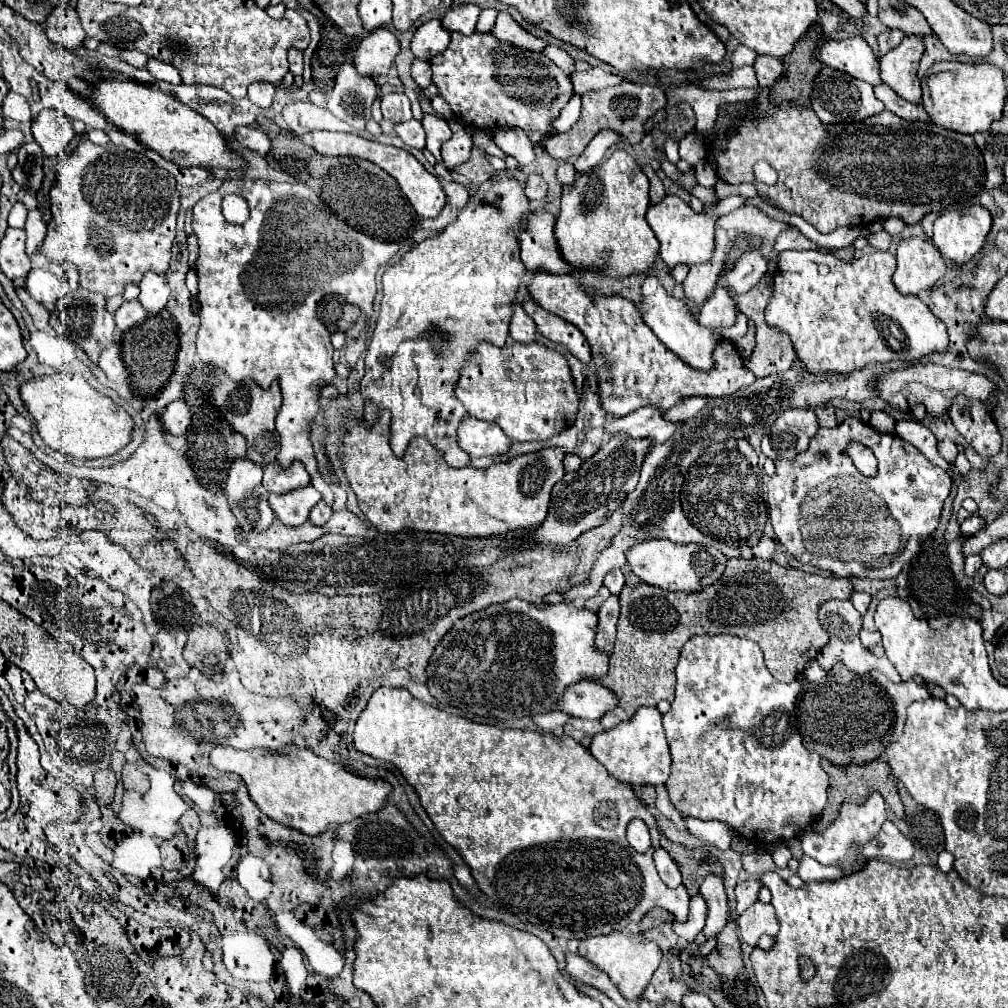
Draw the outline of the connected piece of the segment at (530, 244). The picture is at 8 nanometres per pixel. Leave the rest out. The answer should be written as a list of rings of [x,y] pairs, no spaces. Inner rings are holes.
[[[550,212],[528,214],[528,228],[520,234],[522,262],[528,272],[548,270],[552,274],[572,274],[576,268],[568,264],[554,236],[556,216]]]

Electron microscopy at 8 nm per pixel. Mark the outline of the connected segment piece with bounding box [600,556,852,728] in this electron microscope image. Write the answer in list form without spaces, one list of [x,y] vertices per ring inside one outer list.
[[[730,558],[726,564],[724,574],[716,584],[710,584],[708,588],[700,592],[668,592],[662,588],[652,588],[644,584],[636,574],[626,574],[626,584],[620,594],[620,618],[618,618],[618,634],[614,642],[614,650],[610,656],[610,668],[608,674],[600,684],[612,688],[618,692],[620,706],[616,712],[608,712],[604,720],[604,728],[614,728],[620,722],[632,718],[636,714],[636,708],[642,706],[656,706],[660,700],[674,700],[674,684],[676,684],[676,664],[682,646],[688,638],[696,634],[734,634],[754,640],[766,660],[766,666],[770,674],[780,682],[792,682],[796,676],[804,672],[804,666],[818,656],[818,652],[828,644],[828,634],[818,622],[818,606],[826,600],[838,598],[846,600],[852,592],[852,584],[848,578],[824,578],[816,574],[808,574],[802,570],[796,570],[792,566],[780,566],[772,560],[762,558]]]

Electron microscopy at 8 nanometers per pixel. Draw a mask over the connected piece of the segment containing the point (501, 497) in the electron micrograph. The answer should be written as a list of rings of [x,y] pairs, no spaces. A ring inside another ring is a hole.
[[[350,422],[348,426],[350,434],[340,448],[340,460],[358,496],[360,510],[380,532],[416,528],[422,532],[482,538],[516,528],[536,528],[548,516],[552,486],[566,474],[562,464],[566,452],[562,448],[522,454],[484,470],[472,466],[450,468],[426,440],[412,440],[404,460],[400,460],[392,456],[382,432],[368,432],[364,422]]]

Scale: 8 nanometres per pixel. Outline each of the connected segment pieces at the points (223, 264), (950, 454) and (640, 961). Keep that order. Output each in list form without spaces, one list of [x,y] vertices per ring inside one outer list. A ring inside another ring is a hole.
[[[242,178],[226,180],[218,192],[202,198],[194,206],[192,228],[200,244],[200,256],[196,260],[200,288],[200,330],[196,338],[198,358],[204,364],[222,368],[236,382],[252,378],[256,384],[262,384],[262,388],[268,388],[274,380],[280,382],[282,408],[278,412],[276,430],[280,432],[282,448],[278,452],[278,462],[288,466],[292,460],[300,460],[322,498],[332,504],[334,496],[328,488],[328,482],[322,480],[318,472],[318,460],[310,442],[310,426],[320,414],[320,388],[332,384],[332,378],[336,376],[330,334],[317,315],[318,300],[324,294],[342,294],[346,302],[360,306],[360,310],[370,316],[376,296],[376,272],[400,250],[400,244],[378,242],[372,236],[356,232],[342,220],[336,220],[336,216],[328,212],[328,206],[324,206],[320,198],[304,184],[268,184],[262,180]],[[228,192],[240,194],[248,202],[250,218],[240,226],[226,222],[222,216],[220,204]]]
[[[942,440],[942,442],[938,444],[938,450],[940,450],[940,456],[942,456],[946,462],[954,462],[954,456],[958,454],[958,450],[956,450],[956,446],[954,446],[952,440]]]
[[[612,932],[608,936],[594,936],[588,940],[580,942],[578,954],[586,960],[590,960],[596,968],[600,968],[602,972],[606,972],[610,976],[610,980],[618,986],[618,990],[622,992],[622,996],[626,1000],[636,1000],[642,996],[644,988],[648,986],[652,974],[656,972],[656,968],[662,962],[662,950],[656,942],[644,940],[642,934],[638,932]]]

